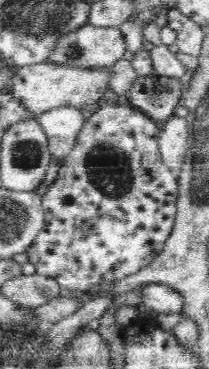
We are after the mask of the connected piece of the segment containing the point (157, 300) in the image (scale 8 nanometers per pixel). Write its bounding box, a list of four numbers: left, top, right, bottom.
[143,284,185,318]

